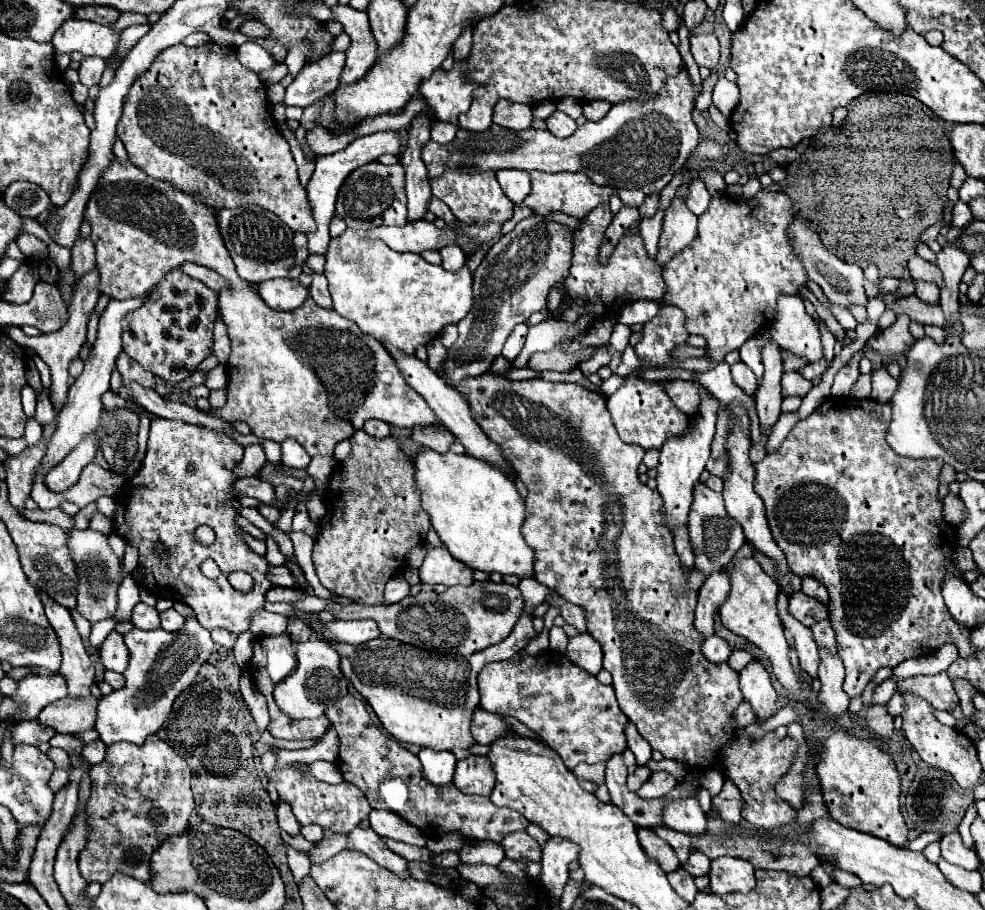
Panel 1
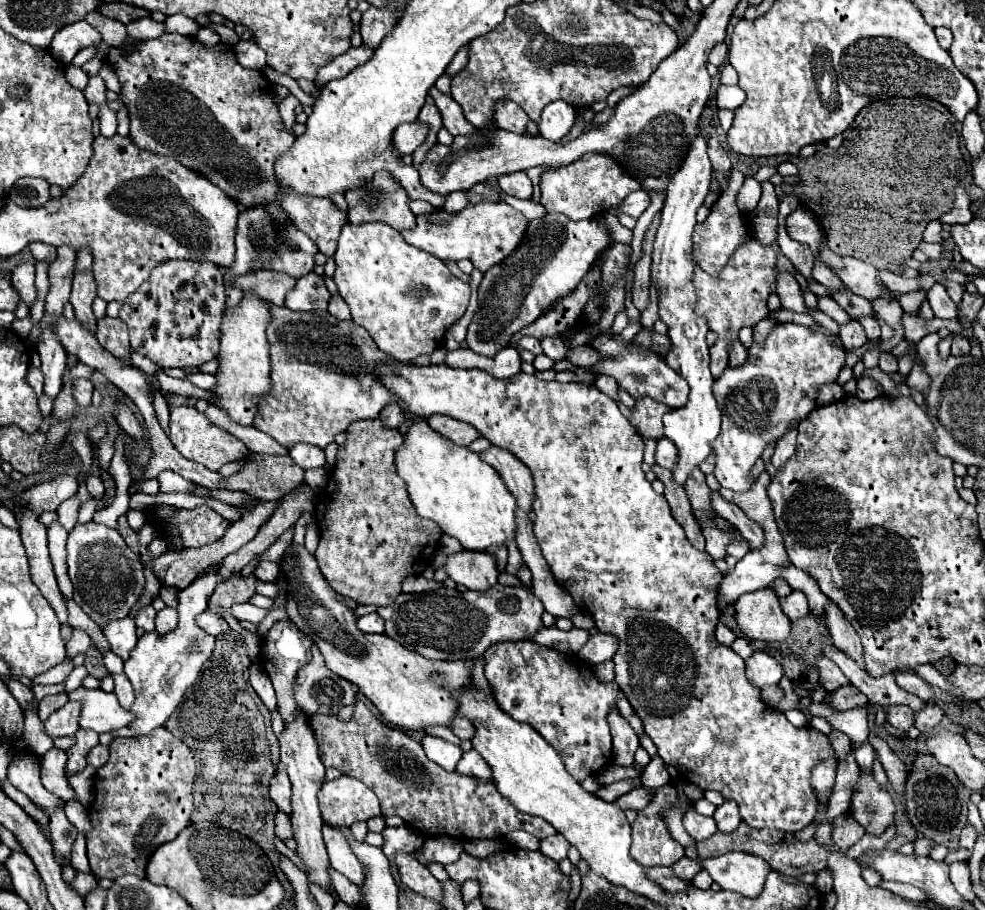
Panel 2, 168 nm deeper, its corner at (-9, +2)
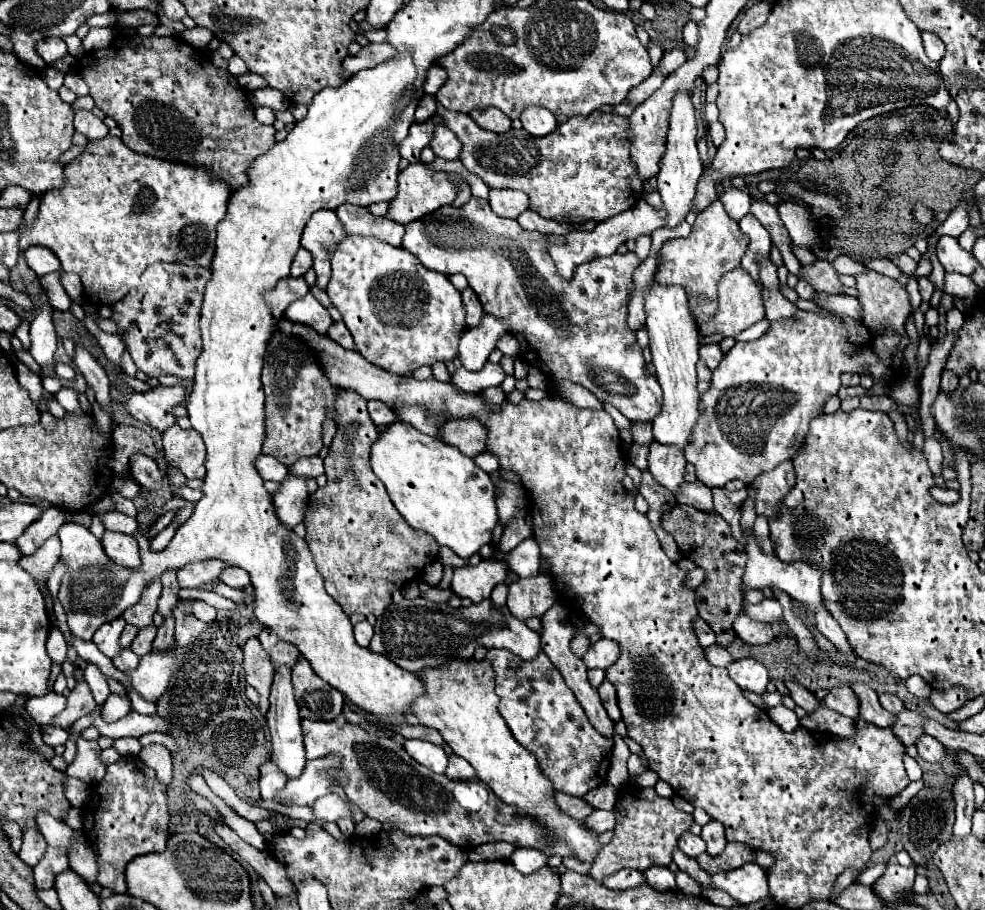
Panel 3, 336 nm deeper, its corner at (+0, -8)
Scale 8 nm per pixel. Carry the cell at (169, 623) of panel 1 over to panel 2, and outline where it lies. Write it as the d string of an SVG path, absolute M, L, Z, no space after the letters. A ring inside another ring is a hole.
M164 608L158 612L158 618L156 618L156 632L160 634L166 634L166 632L172 632L174 628L178 626L178 610L176 608Z

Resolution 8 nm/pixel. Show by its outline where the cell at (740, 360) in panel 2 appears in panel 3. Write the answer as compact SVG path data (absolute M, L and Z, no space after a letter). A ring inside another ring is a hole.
M705 344L705 346L699 346L699 358L707 364L709 370L715 370L723 360L723 352L717 344Z

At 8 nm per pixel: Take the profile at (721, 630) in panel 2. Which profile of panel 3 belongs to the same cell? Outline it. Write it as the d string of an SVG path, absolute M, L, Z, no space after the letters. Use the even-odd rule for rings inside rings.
M699 616L693 620L693 630L695 630L697 640L699 640L699 644L701 644L703 648L707 648L707 646L713 646L713 644L715 644L713 630L711 630L711 628L705 624L705 620L701 620Z

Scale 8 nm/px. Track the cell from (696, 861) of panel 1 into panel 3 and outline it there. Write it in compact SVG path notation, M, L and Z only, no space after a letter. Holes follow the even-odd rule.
M653 866L653 868L647 868L643 872L645 876L645 882L655 888L655 890L675 890L675 874L663 866Z

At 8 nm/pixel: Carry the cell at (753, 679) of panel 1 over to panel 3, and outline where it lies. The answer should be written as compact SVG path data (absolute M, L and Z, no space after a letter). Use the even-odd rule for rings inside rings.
M743 658L743 660L733 660L729 666L729 676L741 690L749 690L755 694L763 694L765 686L769 682L769 672L767 668L753 660L753 658Z

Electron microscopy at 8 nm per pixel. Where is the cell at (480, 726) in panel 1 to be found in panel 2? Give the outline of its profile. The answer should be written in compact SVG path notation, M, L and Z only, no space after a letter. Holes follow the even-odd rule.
M464 716L454 718L454 726L450 726L450 728L452 728L452 732L454 732L460 740L472 740L472 738L474 738L474 732L476 732L474 722L468 720L468 718L464 718Z

